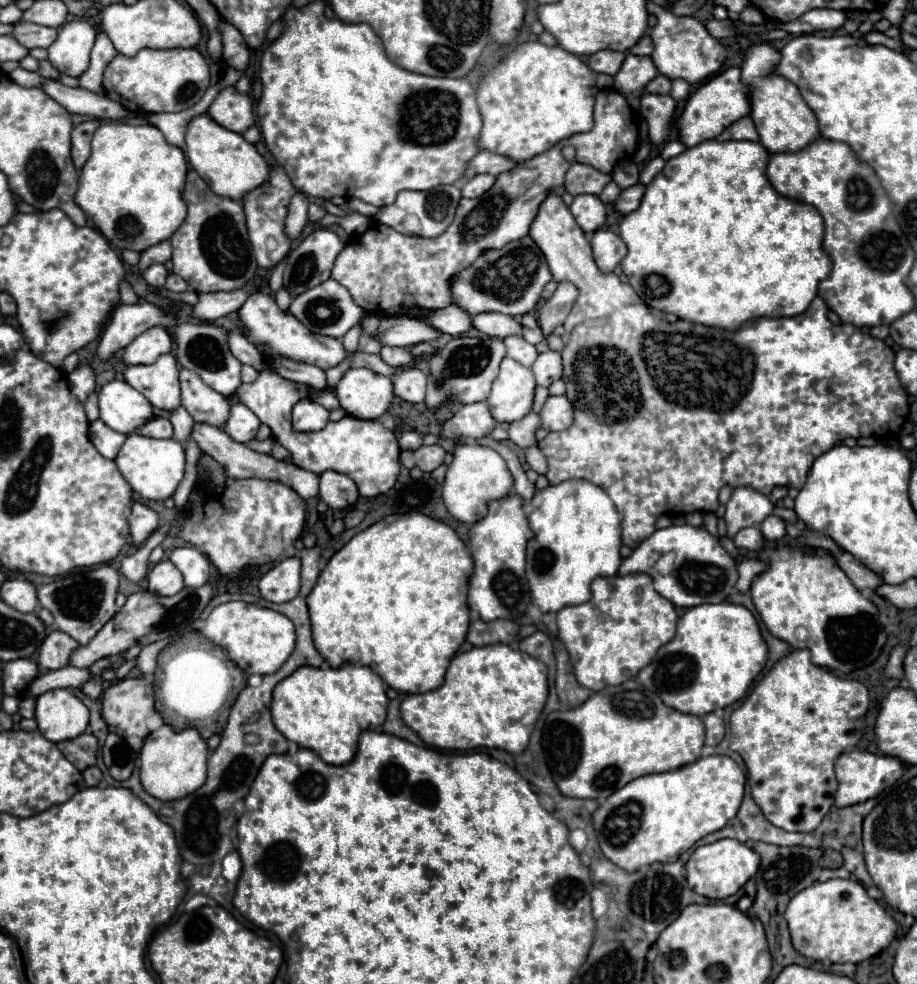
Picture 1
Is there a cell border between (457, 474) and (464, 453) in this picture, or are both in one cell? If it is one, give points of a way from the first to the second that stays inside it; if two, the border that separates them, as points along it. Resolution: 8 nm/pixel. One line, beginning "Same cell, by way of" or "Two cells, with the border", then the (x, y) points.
Same cell, by way of (460, 464)

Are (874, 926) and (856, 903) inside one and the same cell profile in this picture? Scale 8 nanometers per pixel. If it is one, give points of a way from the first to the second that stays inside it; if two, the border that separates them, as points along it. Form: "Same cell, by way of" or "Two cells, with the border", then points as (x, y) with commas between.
Same cell, by way of (866, 917)

